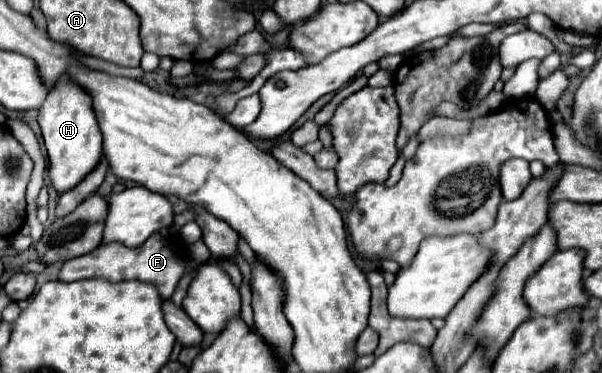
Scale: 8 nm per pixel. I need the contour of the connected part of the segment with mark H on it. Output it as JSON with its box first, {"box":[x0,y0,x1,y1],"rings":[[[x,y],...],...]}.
{"box":[38,77,102,193],"rings":[[[62,77],[48,93],[38,115],[38,123],[50,159],[50,185],[56,189],[56,193],[66,193],[84,181],[84,177],[96,169],[102,157],[102,133],[92,109],[92,97],[82,87],[78,89],[72,79]]]}

